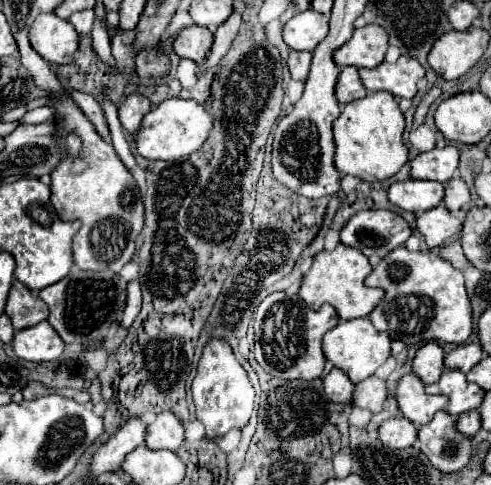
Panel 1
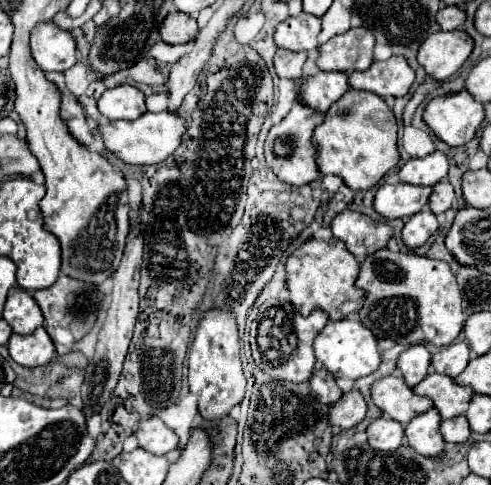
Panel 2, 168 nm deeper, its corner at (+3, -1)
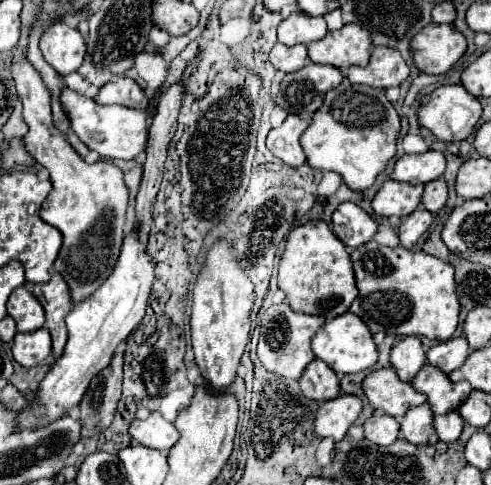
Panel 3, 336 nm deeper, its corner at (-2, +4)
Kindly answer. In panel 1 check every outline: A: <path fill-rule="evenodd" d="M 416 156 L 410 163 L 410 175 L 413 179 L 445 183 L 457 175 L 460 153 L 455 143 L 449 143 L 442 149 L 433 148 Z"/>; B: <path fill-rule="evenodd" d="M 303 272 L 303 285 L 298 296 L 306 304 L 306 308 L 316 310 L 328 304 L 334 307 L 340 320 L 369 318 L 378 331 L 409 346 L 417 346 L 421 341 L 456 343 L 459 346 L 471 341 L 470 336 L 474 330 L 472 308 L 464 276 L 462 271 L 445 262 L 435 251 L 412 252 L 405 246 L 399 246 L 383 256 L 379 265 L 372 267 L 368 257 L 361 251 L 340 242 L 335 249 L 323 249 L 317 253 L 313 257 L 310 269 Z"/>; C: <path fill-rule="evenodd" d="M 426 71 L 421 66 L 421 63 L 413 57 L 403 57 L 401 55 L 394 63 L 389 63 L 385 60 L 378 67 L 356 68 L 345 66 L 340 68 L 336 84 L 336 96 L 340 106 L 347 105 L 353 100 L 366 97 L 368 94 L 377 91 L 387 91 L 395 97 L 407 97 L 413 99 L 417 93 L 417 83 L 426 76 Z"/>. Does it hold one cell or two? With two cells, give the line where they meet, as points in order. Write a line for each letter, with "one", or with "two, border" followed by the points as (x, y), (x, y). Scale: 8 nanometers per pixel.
A: one
B: two, border (373, 267), (363, 282), (369, 287), (379, 287), (384, 293), (368, 317)
C: two, border (358, 68), (358, 76), (368, 93)

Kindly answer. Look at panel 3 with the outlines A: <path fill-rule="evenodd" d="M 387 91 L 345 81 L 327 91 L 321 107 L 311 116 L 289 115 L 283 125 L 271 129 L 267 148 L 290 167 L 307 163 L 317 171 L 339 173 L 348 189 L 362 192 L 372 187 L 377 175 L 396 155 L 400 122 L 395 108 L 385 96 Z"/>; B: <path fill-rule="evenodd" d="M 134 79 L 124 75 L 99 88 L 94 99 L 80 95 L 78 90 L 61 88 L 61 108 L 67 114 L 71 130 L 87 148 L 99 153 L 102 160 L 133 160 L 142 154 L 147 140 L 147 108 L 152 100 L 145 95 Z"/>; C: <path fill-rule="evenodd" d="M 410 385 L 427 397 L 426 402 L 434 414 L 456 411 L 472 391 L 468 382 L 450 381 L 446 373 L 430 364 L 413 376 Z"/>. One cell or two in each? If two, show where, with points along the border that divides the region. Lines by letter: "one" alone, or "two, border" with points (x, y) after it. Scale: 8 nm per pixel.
A: two, border (309, 117), (310, 122), (299, 138), (306, 162)
B: two, border (94, 99), (99, 104), (118, 104), (146, 110)
C: one

